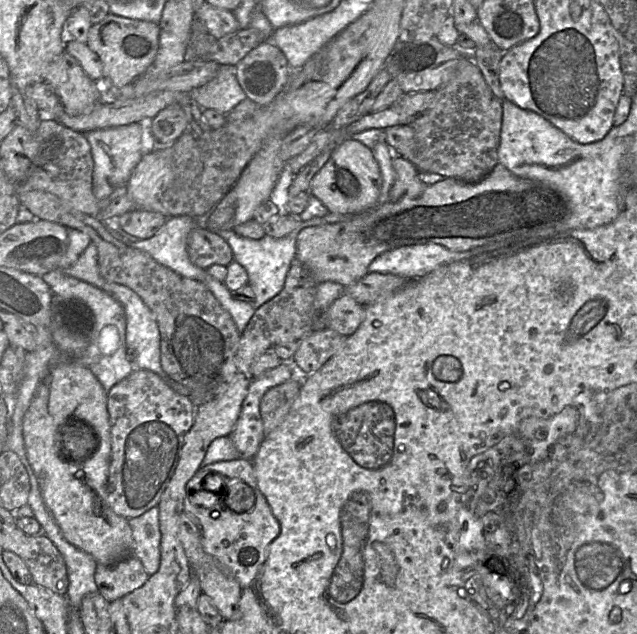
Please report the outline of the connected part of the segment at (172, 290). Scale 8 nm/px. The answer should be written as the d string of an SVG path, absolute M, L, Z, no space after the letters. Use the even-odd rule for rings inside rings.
M28 190L19 196L22 206L29 209L36 219L58 223L67 229L77 229L87 234L97 247L101 275L109 282L129 287L140 296L155 316L160 332L160 364L166 375L166 383L174 391L188 397L195 408L225 393L237 372L241 333L228 311L204 284L185 278L159 264L145 252L118 241L106 230L102 221L76 210L52 193Z

